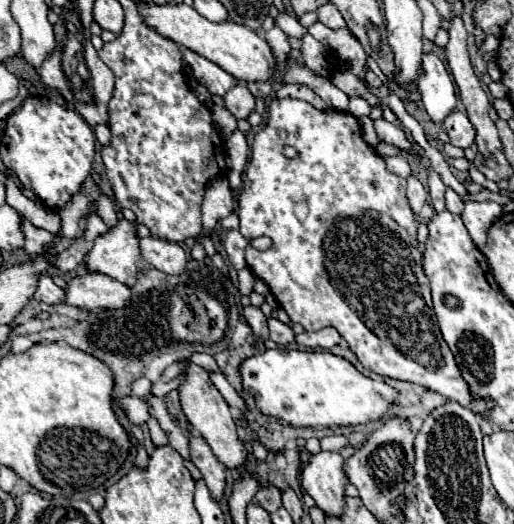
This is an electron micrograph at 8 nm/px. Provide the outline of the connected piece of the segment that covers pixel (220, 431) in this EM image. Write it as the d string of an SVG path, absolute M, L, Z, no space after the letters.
M188 361L188 369L184 369L184 385L178 389L180 405L184 415L188 417L190 425L208 441L212 453L226 465L226 467L238 467L244 463L244 443L238 439L238 425L234 423L232 411L220 391L214 387L214 383L208 377L208 371Z

